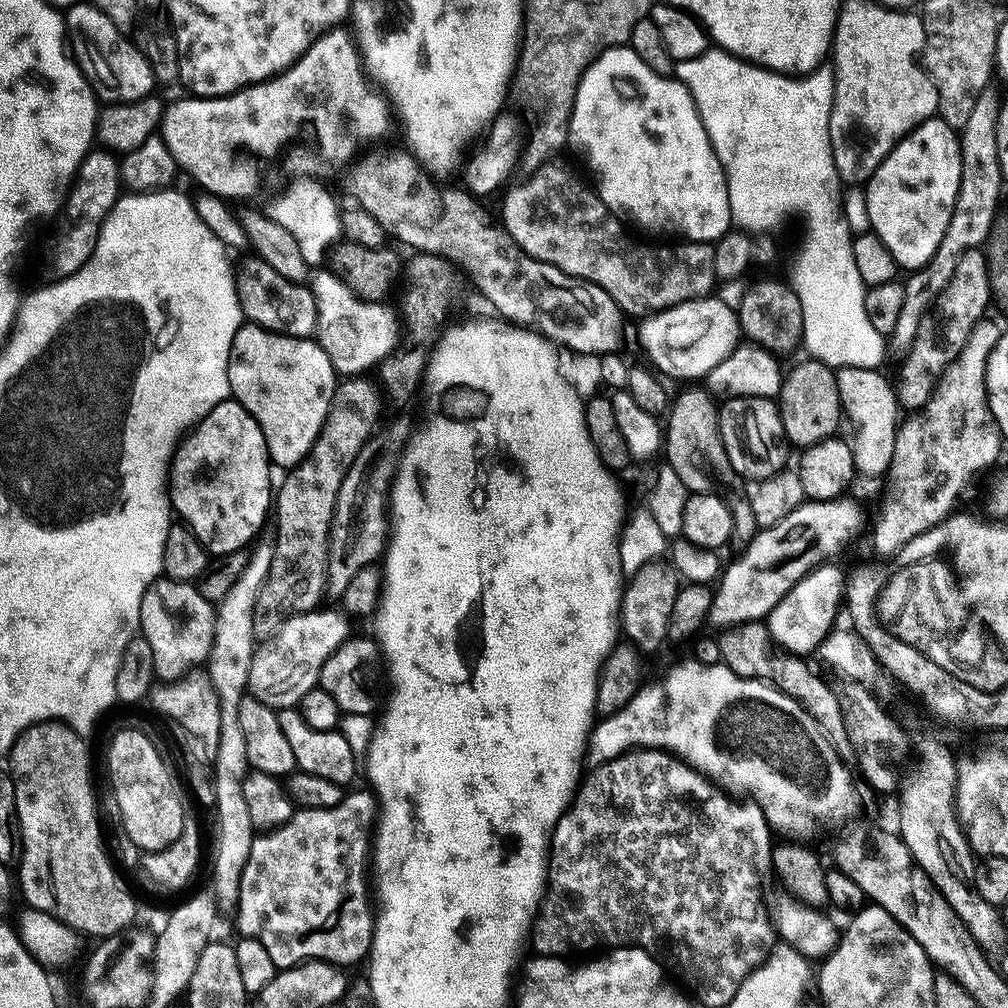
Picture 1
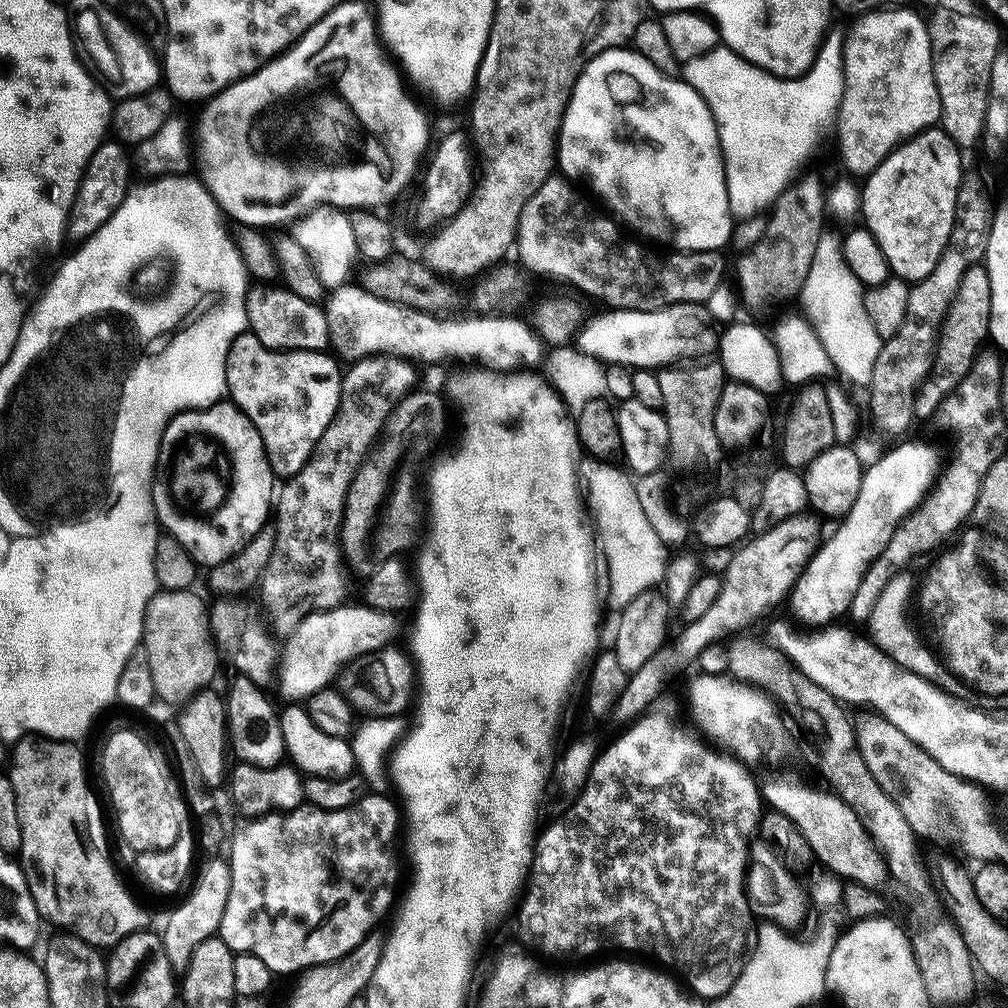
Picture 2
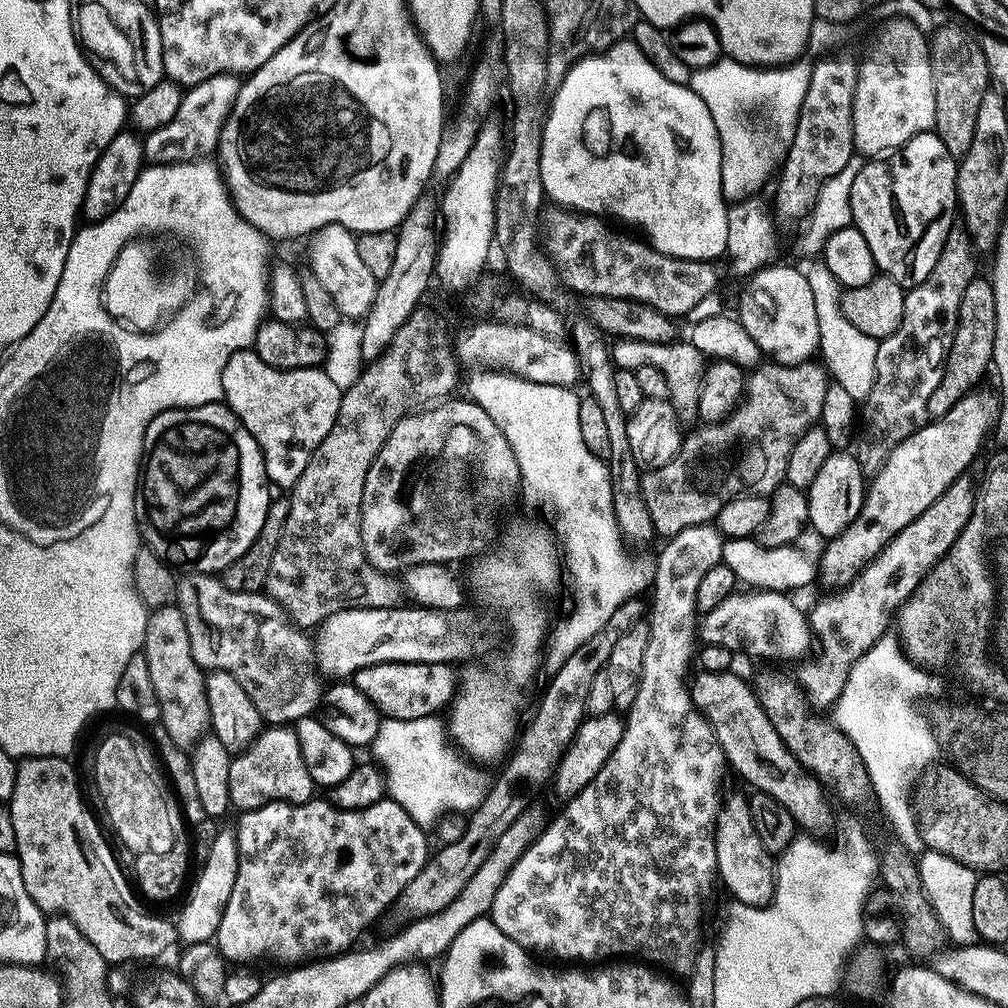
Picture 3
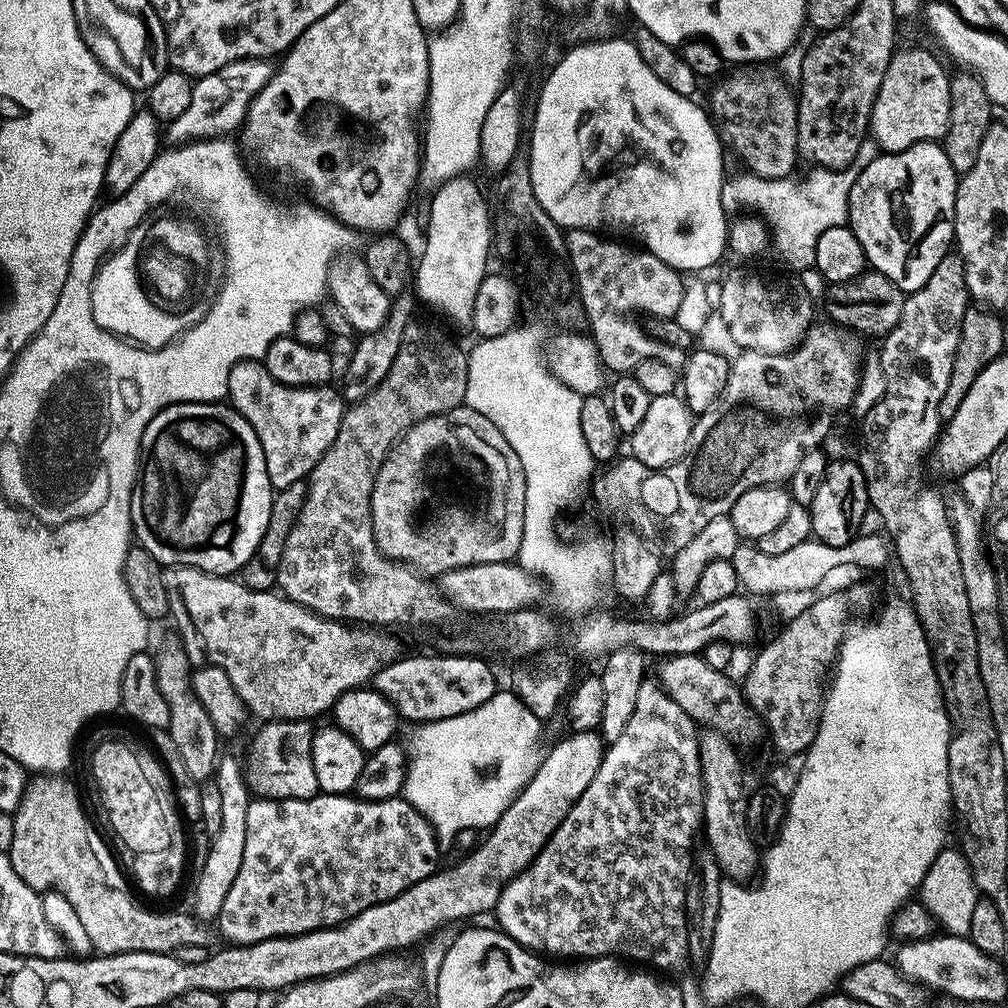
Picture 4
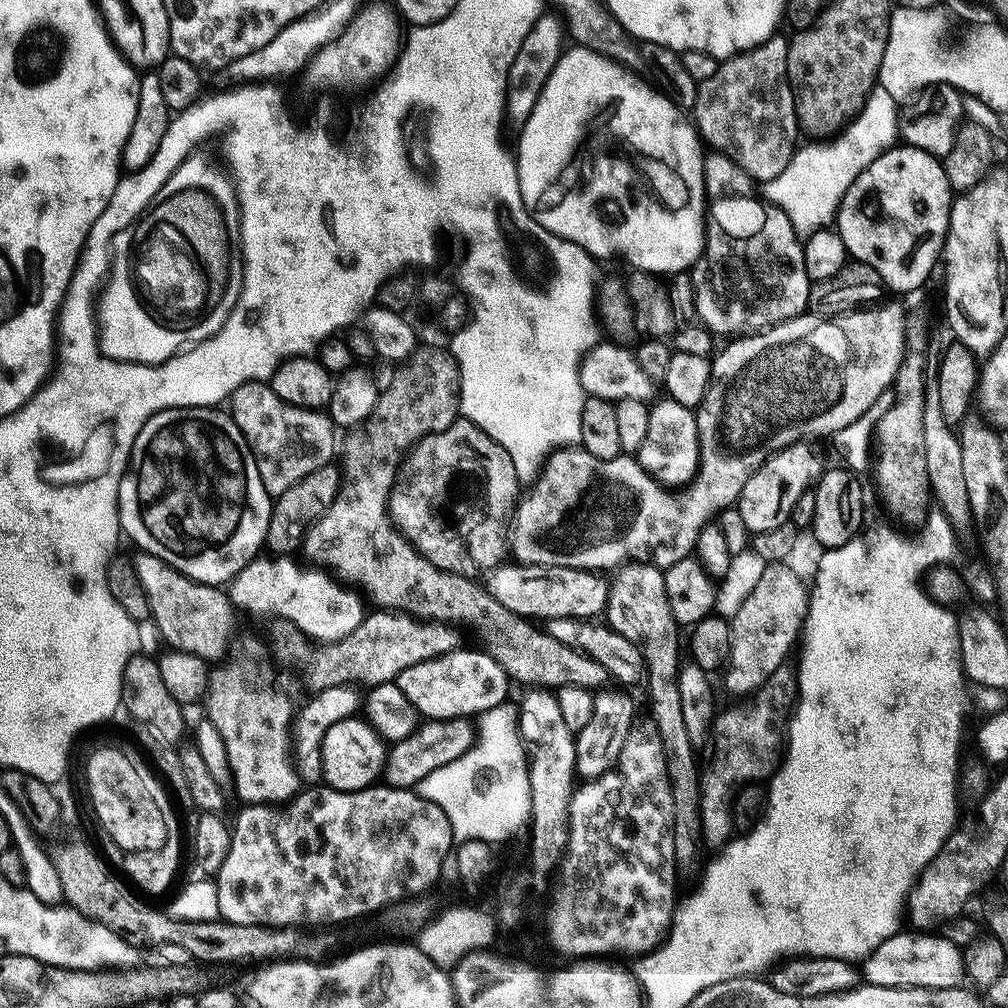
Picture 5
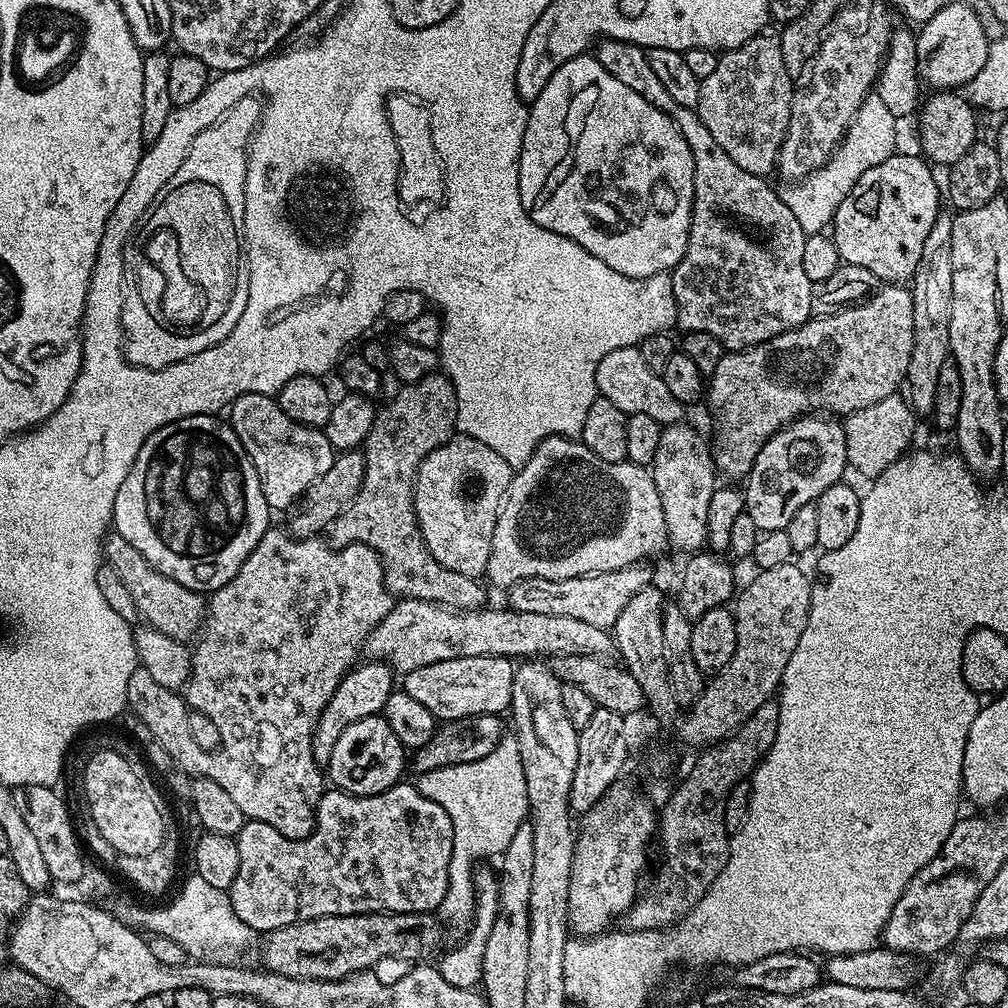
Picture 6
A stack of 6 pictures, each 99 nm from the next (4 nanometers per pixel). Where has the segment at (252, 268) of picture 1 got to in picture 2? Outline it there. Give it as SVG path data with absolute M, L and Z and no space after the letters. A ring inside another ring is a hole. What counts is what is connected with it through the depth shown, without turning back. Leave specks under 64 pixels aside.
M252 286L248 290L248 302L246 314L248 315L248 327L251 335L262 342L274 352L323 352L329 347L330 337L328 334L328 317L325 309L320 304L311 304L309 300L298 298L298 294L287 290L272 288L274 286Z

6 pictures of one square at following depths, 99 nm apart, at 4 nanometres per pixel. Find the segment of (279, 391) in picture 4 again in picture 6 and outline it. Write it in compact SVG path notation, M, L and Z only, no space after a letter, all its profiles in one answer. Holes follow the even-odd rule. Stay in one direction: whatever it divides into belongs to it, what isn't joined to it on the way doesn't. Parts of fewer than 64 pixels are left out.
M253 392L242 394L227 409L226 420L258 474L258 482L269 509L291 508L301 494L319 476L326 474L326 470L330 470L336 461L337 453L330 446L323 430L286 418L276 396Z

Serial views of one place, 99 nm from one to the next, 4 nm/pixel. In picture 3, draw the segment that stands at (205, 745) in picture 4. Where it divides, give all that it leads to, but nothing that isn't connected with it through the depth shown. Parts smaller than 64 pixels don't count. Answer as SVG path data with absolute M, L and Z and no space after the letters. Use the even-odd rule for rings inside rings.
M179 607L157 608L149 615L142 651L146 658L146 666L150 666L150 679L154 685L154 694L158 694L159 723L164 724L167 739L185 750L195 749L201 738L209 735L210 706L204 685L206 672L194 658L194 650L190 648L190 630L186 630L186 618L182 618Z

